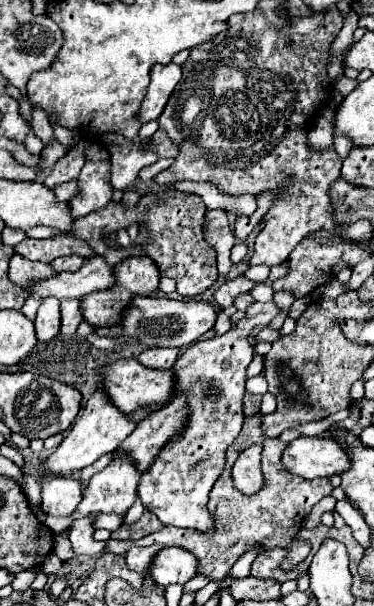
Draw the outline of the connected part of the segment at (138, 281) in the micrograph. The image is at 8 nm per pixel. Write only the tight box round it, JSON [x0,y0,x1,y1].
[80,256,160,326]

